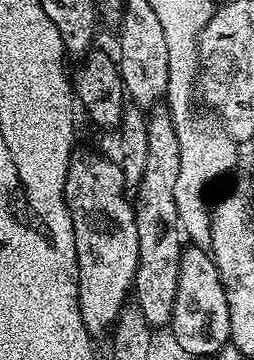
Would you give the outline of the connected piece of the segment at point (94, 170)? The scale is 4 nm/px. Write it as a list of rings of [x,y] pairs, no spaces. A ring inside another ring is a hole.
[[[75,149],[65,193],[76,240],[80,316],[91,336],[109,335],[131,297],[140,256],[140,236],[136,236],[131,199],[126,199],[128,187],[122,167],[94,150]]]

